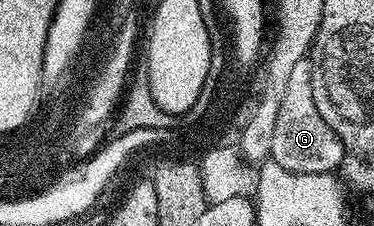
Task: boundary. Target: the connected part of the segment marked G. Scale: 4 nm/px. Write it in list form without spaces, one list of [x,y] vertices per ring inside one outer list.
[[[309,59],[296,62],[292,70],[292,79],[288,81],[281,94],[277,101],[277,111],[273,113],[274,127],[269,133],[272,138],[269,159],[284,166],[284,170],[296,174],[337,173],[342,167],[342,143],[332,126],[328,126],[324,118],[320,118],[320,110],[316,110],[316,98],[312,96],[312,70]]]

